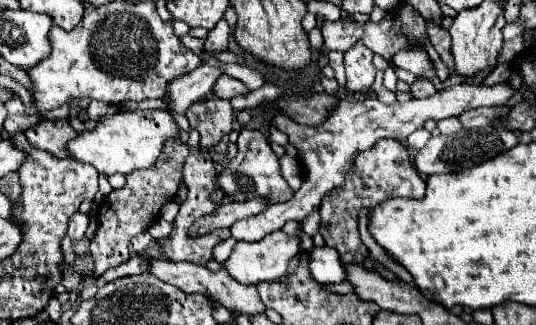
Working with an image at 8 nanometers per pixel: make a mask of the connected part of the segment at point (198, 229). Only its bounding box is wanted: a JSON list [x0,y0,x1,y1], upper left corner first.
[188,200,268,236]

